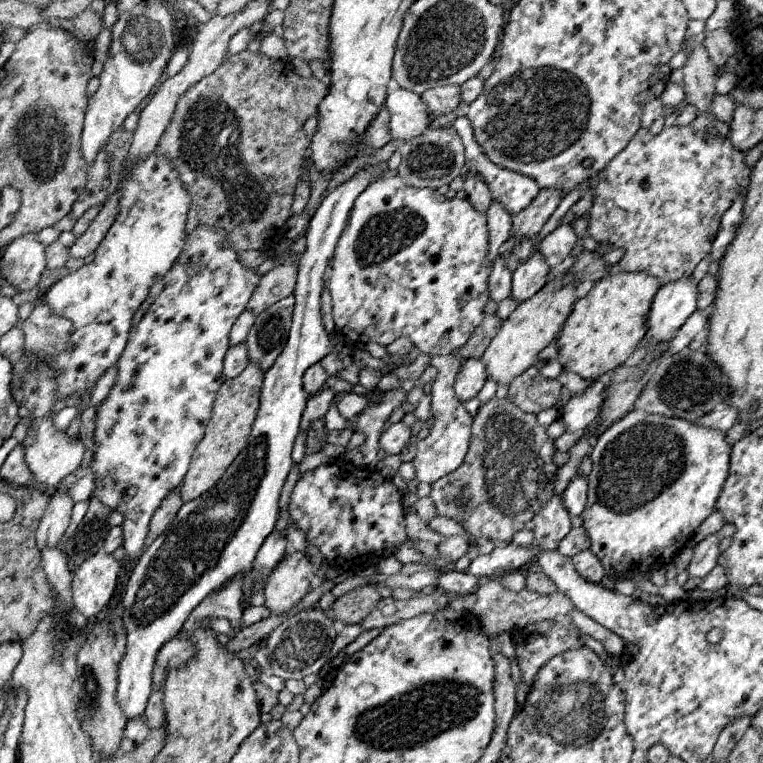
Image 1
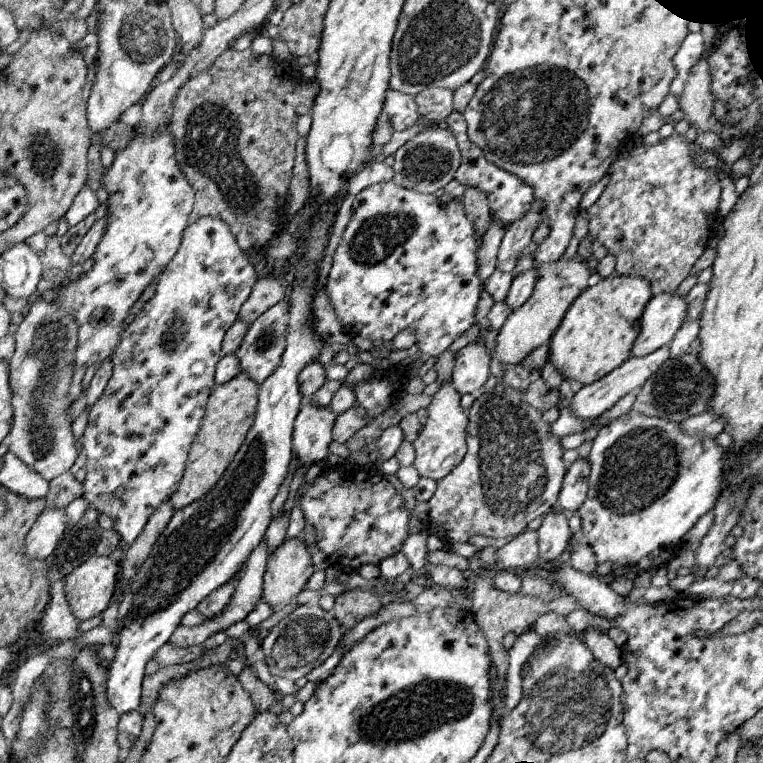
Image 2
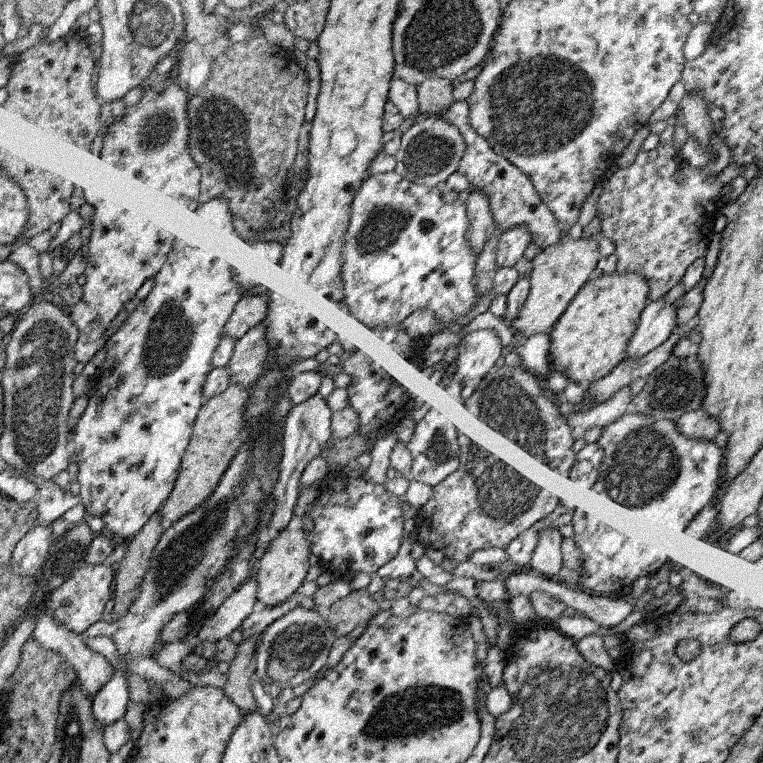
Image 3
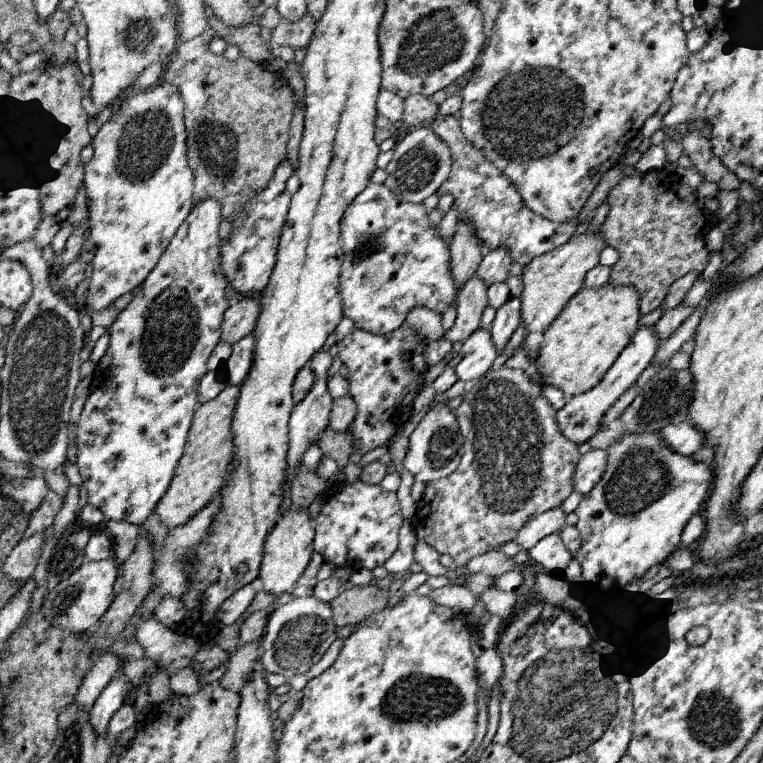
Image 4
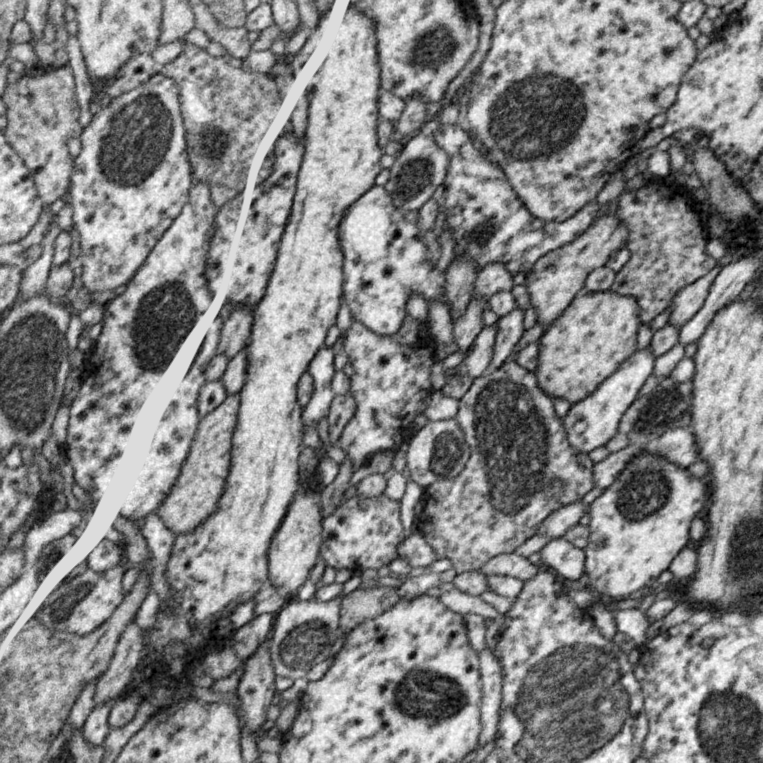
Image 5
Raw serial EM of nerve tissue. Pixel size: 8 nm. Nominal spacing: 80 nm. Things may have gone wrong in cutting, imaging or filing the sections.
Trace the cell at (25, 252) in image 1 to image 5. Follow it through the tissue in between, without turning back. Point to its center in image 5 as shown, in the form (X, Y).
(1, 285)

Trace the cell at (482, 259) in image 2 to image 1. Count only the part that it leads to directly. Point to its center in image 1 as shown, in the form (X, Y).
(500, 222)

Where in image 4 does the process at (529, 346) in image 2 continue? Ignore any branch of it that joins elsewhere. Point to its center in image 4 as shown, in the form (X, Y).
(549, 282)

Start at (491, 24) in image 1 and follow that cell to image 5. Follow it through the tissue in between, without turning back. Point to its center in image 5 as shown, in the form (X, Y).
(427, 31)

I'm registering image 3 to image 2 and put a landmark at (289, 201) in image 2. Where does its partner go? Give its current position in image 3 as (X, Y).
(296, 190)

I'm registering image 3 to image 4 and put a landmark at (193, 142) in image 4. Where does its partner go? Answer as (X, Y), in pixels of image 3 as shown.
(201, 129)

